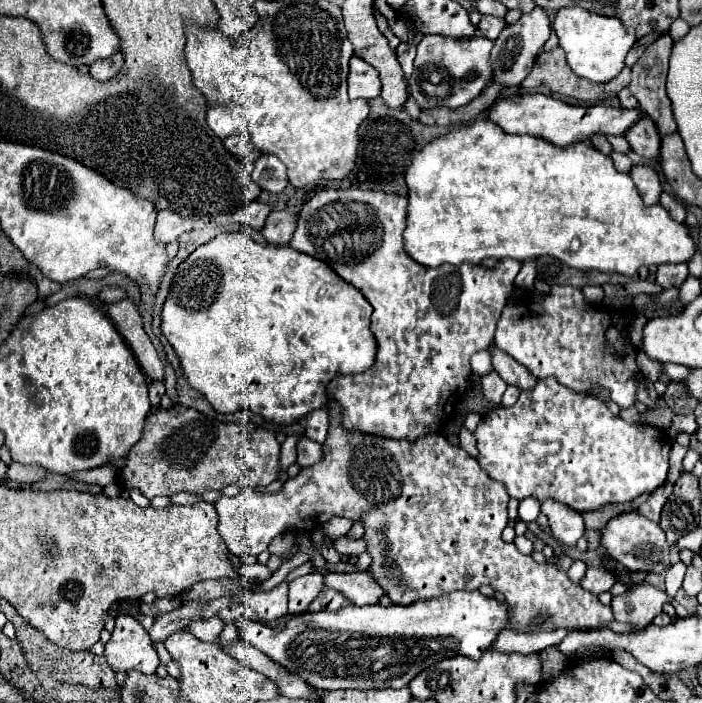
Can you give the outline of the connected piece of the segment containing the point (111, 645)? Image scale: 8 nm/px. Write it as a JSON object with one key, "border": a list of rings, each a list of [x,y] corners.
{"border":[[[117,616],[115,630],[111,632],[111,640],[105,646],[105,660],[115,672],[125,672],[127,674],[131,670],[137,670],[137,672],[147,674],[147,676],[155,674],[155,670],[161,664],[147,630],[133,616]]]}

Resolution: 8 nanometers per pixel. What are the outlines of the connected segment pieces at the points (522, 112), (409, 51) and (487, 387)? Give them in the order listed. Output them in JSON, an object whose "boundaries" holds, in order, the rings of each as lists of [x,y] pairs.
{"boundaries":[[[[525,94],[513,96],[507,100],[499,100],[491,106],[489,118],[501,126],[509,134],[529,134],[535,138],[545,138],[555,146],[573,146],[575,142],[585,142],[595,134],[623,134],[635,118],[639,118],[641,110],[621,110],[621,108],[607,108],[607,106],[571,106],[561,100],[549,98],[545,94]]],[[[401,42],[396,50],[396,53],[404,71],[405,78],[409,79],[414,70],[416,46]]],[[[489,372],[481,378],[481,384],[483,384],[483,396],[485,400],[491,404],[491,406],[499,406],[501,404],[501,398],[503,398],[503,392],[507,390],[507,384],[499,378],[499,374]]]]}

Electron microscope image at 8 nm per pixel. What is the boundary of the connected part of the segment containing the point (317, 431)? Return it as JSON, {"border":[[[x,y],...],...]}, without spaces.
{"border":[[[319,408],[311,414],[307,414],[305,436],[323,444],[327,440],[327,434],[329,434],[329,412],[327,412],[327,408]]]}

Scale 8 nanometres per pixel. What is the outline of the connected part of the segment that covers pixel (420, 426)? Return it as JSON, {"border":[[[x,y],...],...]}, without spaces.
{"border":[[[361,188],[317,190],[299,212],[289,248],[327,262],[347,284],[361,290],[373,306],[371,332],[377,340],[375,364],[361,374],[337,376],[327,384],[329,400],[341,408],[341,426],[351,432],[377,434],[413,444],[423,436],[433,434],[461,400],[467,390],[467,376],[471,376],[469,358],[493,342],[505,300],[513,292],[513,278],[519,274],[523,264],[511,258],[499,260],[495,268],[467,263],[461,268],[451,264],[429,268],[415,262],[403,248],[407,204],[407,198],[387,192]]]}

